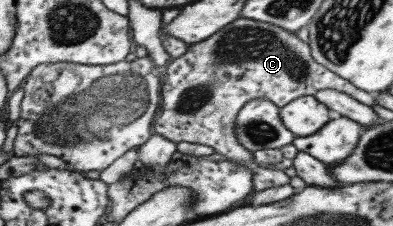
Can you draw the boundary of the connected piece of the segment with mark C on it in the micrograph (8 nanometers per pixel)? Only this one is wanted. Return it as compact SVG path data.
M238 17L227 26L221 27L211 37L204 41L190 44L189 51L179 59L173 59L167 66L164 85L164 106L161 115L158 115L154 123L154 133L162 135L175 143L188 141L212 147L215 153L221 154L231 162L241 164L252 171L252 193L279 187L288 183L289 178L283 170L274 170L269 165L257 164L251 157L251 151L247 151L238 141L235 134L235 119L244 103L255 98L268 99L278 108L283 107L292 99L303 95L313 96L320 89L334 89L359 100L365 105L376 104L373 101L375 94L360 90L346 79L336 73L325 69L317 63L310 54L308 43L304 43L295 34L285 31L282 27L270 23L258 22L252 19Z

